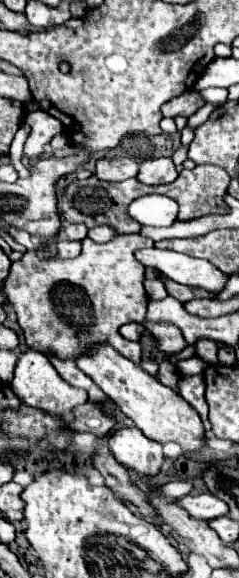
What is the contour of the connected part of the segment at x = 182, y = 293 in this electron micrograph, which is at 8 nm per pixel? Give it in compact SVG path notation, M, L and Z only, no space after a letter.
M159 275L159 277L163 277L167 293L169 293L171 297L175 297L177 301L181 301L181 303L187 303L187 301L191 301L191 299L215 299L215 297L217 297L217 293L207 293L205 289L195 289L195 287L179 285L179 283L171 281L171 279L165 277L165 275Z

